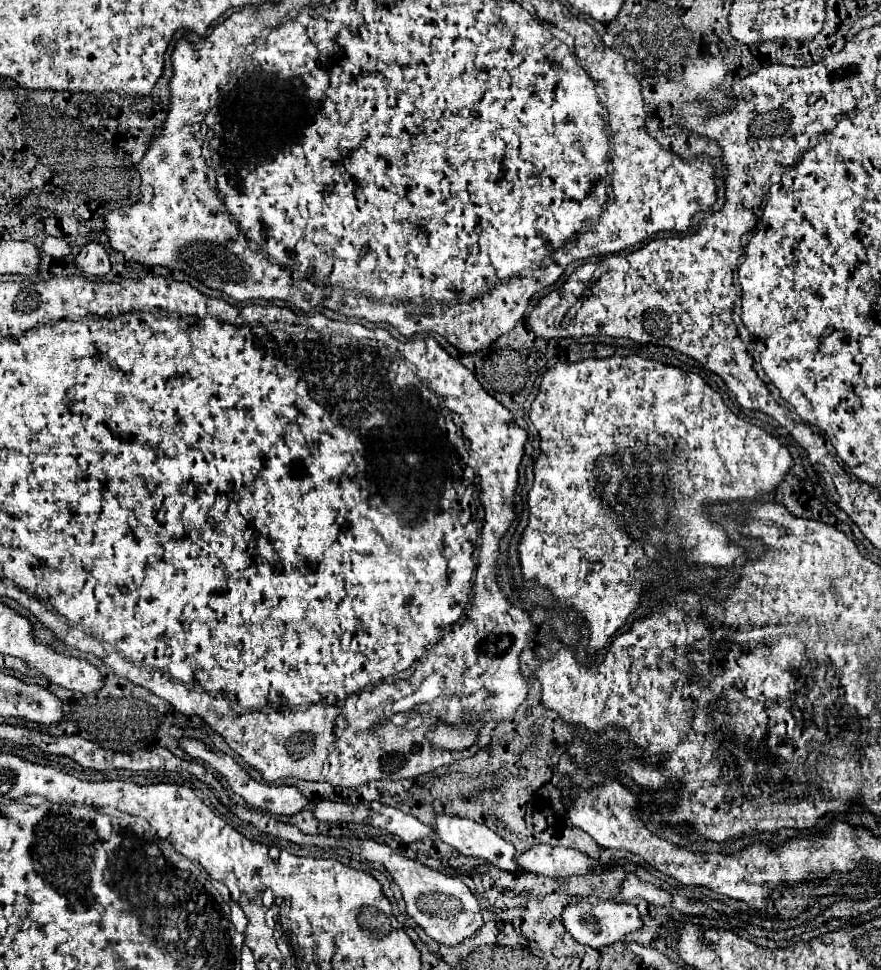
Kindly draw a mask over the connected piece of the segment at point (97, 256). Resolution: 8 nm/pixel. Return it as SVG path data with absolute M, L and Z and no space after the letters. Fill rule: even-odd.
M95 242L83 246L73 264L75 264L83 274L91 274L91 276L105 276L105 274L111 270L109 254L105 252L103 246L99 246L99 244L95 244Z

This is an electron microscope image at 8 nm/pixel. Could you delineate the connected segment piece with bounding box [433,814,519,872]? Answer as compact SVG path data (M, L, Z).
M435 816L433 830L439 838L459 850L463 856L483 858L505 872L517 872L519 864L515 862L517 850L511 842L497 836L485 824L479 824L461 816Z

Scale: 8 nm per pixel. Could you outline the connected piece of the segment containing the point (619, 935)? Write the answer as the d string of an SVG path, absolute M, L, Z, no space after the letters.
M589 896L589 898L577 898L577 902L573 902L571 906L567 906L563 910L563 926L567 928L567 932L571 932L571 936L577 942L599 950L599 948L611 946L615 942L623 942L629 932L635 932L643 926L643 920L641 920L637 908L631 904L603 902L599 898Z

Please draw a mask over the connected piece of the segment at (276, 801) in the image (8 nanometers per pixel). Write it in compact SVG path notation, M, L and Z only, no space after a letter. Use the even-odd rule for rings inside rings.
M185 738L181 742L181 748L191 756L191 758L199 758L199 760L205 760L213 770L217 770L219 774L223 774L231 786L231 790L235 794L239 794L249 806L257 808L257 810L263 810L263 812L271 812L271 814L277 814L277 816L295 816L299 812L303 812L303 808L309 806L309 798L295 786L271 786L271 784L265 784L265 782L259 782L255 780L249 770L245 770L243 766L239 766L231 756L223 754L223 752L215 752L213 748L205 746L203 742L199 740L189 740Z

